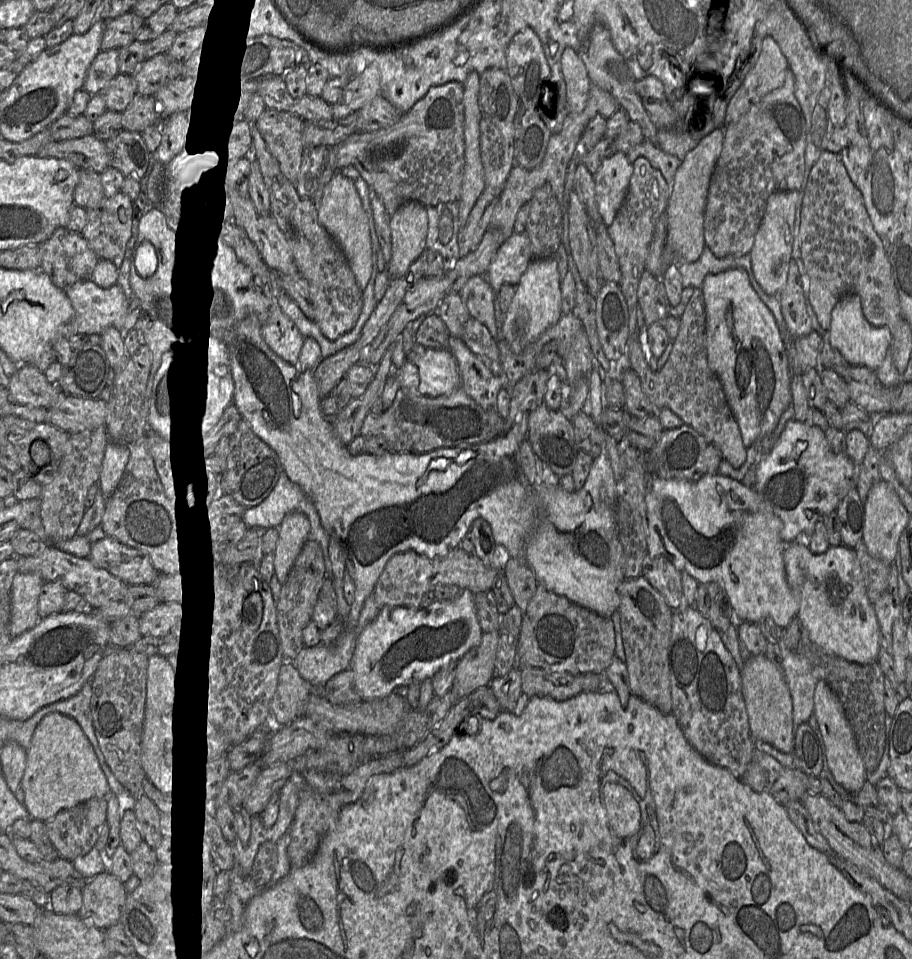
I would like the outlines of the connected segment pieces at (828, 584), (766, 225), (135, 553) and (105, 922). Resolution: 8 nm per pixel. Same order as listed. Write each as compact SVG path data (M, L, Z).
M794 540L784 553L784 565L787 583L799 599L796 619L809 641L824 652L845 660L875 663L880 649L880 628L874 605L867 596L855 549L840 545L816 555Z
M778 190L769 196L753 247L749 253L754 276L769 295L778 296L787 280L799 198L799 191L787 190Z
M111 536L94 542L89 558L129 585L153 585L160 575L145 554Z
M109 871L87 880L82 888L82 905L78 915L95 928L105 930L120 921L127 892Z

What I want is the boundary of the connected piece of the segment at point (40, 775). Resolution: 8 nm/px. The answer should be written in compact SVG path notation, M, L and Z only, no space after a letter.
M61 713L48 714L37 726L27 750L21 788L24 792L24 806L30 817L44 823L65 809L91 798L106 797L112 792L81 726Z

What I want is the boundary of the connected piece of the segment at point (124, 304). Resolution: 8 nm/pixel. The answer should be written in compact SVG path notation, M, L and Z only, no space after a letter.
M89 278L73 284L65 291L73 308L73 317L63 332L67 336L73 333L102 334L109 327L122 330L129 309L129 299L118 283L102 288Z

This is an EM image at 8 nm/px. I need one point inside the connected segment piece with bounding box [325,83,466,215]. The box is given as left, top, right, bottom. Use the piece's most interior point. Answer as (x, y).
(420, 158)

